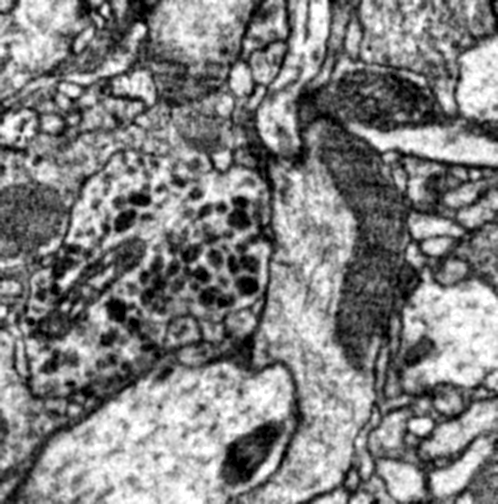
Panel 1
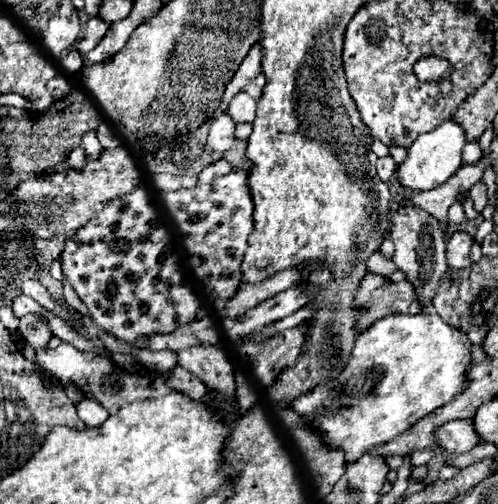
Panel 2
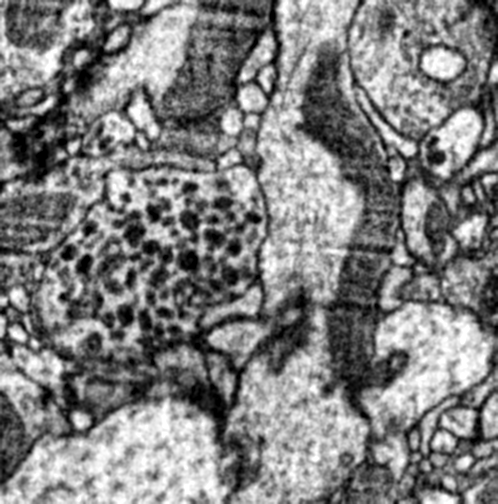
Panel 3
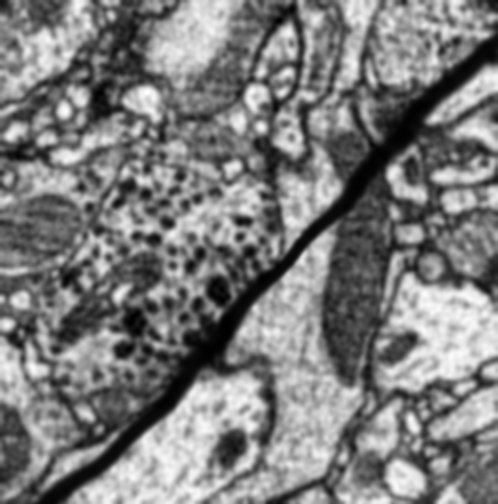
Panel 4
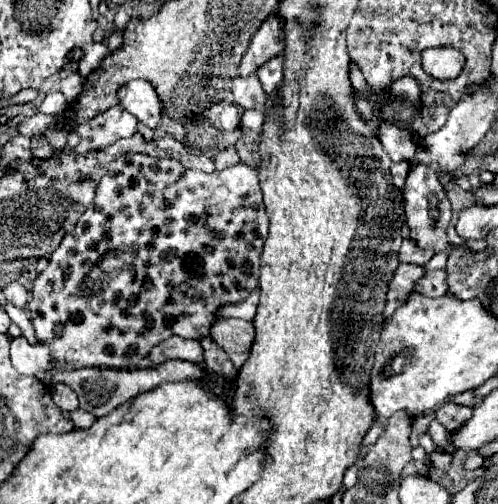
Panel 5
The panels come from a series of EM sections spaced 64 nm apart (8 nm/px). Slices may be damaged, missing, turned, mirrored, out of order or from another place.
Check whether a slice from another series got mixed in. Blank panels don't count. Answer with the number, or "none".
none

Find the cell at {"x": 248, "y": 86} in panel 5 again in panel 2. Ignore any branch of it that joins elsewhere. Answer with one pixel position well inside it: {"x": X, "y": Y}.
{"x": 243, "y": 109}

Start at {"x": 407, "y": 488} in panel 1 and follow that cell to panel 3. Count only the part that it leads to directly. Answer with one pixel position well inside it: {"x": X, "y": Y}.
{"x": 436, "y": 501}

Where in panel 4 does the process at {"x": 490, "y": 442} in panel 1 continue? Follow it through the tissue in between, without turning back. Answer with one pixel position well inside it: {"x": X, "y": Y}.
{"x": 440, "y": 466}

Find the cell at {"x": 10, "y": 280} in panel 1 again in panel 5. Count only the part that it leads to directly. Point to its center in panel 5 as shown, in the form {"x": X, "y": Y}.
{"x": 15, "y": 293}

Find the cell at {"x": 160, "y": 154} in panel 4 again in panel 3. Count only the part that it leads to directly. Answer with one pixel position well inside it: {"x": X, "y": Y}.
{"x": 34, "y": 215}

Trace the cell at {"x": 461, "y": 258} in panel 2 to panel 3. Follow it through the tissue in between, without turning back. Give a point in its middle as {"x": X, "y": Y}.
{"x": 470, "y": 234}

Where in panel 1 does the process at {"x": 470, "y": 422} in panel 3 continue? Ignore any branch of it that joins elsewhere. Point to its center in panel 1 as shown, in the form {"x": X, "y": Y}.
{"x": 448, "y": 401}

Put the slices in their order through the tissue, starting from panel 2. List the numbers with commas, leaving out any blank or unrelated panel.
2, 3, 5, 4, 1

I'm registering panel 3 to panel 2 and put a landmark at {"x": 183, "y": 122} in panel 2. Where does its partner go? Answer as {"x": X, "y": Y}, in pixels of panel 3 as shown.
{"x": 197, "y": 112}

